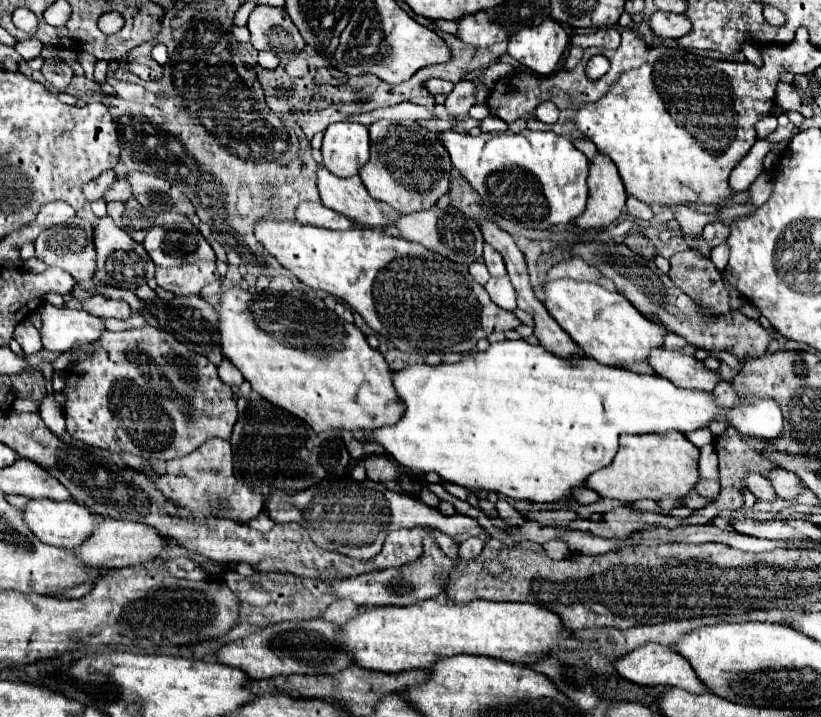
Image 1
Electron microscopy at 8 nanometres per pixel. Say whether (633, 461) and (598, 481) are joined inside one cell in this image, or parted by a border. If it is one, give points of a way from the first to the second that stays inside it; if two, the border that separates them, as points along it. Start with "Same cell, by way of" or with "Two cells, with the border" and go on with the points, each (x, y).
Same cell, by way of (617, 472)

